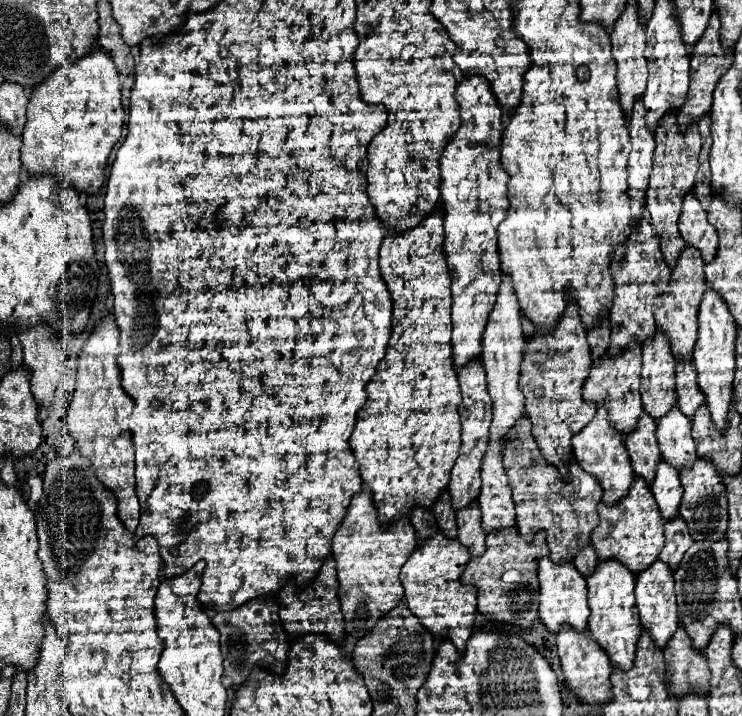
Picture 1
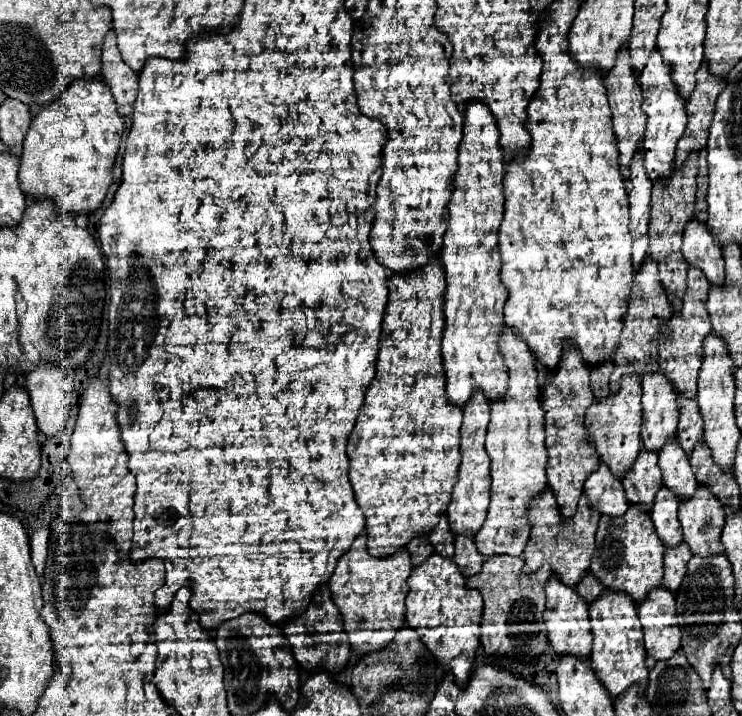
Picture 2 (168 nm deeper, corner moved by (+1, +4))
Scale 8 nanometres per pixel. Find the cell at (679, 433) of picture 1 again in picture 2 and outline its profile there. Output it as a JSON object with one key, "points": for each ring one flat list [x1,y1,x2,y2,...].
{"points":[[669,438,659,450,659,468,663,472,663,484,671,488,679,498,693,496,697,488,695,474,689,464,687,452,681,448,679,438]]}

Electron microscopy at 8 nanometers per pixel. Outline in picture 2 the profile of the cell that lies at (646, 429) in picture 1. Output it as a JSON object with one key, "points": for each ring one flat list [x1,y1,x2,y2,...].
{"points":[[641,446,637,460,623,478,627,500,641,504,645,510,651,510,655,492,659,490,661,484,663,482,661,482,661,470,657,466,657,454]]}

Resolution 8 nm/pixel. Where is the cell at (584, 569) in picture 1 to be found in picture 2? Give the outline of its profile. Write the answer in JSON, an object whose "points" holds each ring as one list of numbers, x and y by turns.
{"points":[[585,572,585,576,579,580,577,584,577,592,589,602,593,598,597,598,601,592,605,590,605,586,593,576,593,572]]}

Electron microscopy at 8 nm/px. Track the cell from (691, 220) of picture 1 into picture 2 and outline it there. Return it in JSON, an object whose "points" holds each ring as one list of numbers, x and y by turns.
{"points":[[691,218,683,230,683,248,685,260,703,270,711,284,723,284,723,254,721,246,715,242,709,226]]}

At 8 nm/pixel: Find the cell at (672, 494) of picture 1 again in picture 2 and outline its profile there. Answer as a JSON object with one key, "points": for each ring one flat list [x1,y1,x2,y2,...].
{"points":[[661,486,657,490,655,504,651,508,651,520,655,524,659,538,667,546,675,546,683,540,683,532,677,520,677,506,679,506,679,498,675,498,675,494,667,486]]}

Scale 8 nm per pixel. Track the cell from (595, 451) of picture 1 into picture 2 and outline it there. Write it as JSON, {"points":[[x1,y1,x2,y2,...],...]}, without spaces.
{"points":[[599,460,597,470,589,474,583,490,589,496,591,506,601,514,621,516,629,508,621,480,609,470,609,466,603,460]]}

